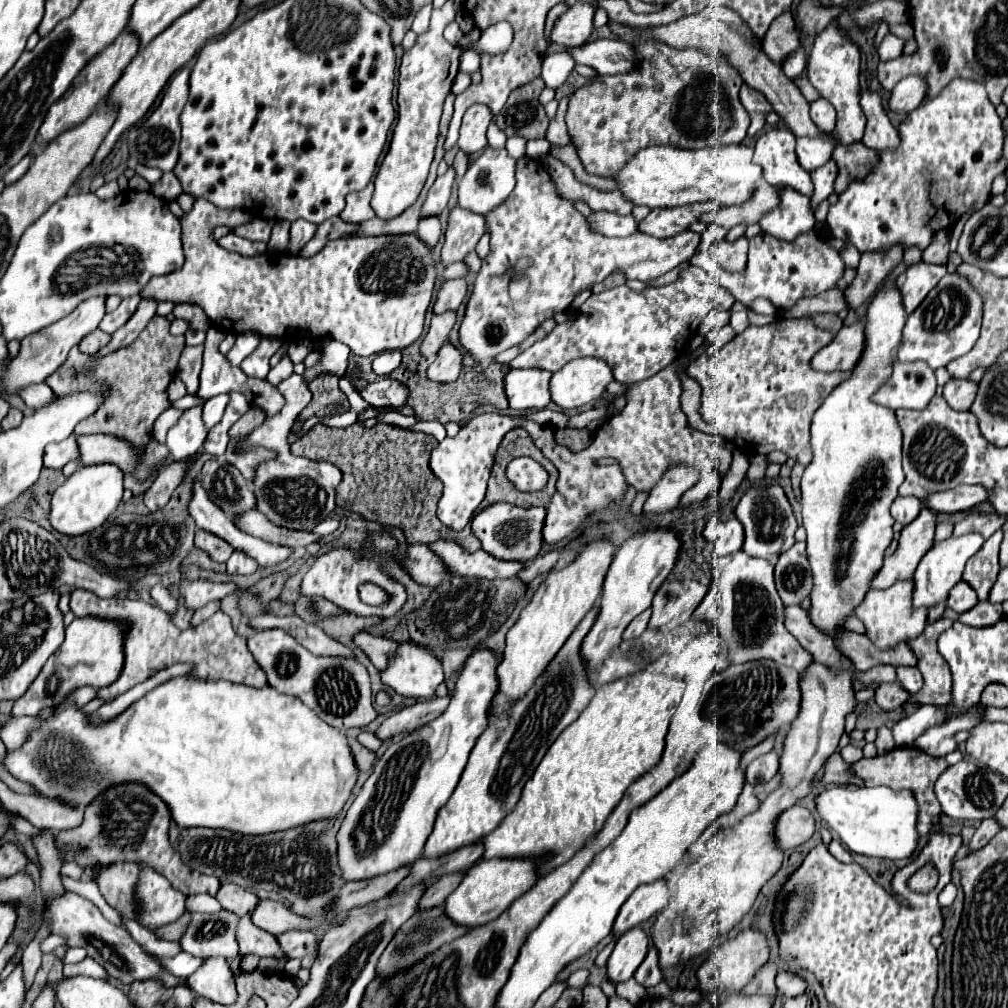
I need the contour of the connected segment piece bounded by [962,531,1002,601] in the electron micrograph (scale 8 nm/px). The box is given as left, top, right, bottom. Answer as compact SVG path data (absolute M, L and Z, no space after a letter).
M996 531L990 539L986 539L982 549L972 559L968 559L966 569L964 569L964 577L962 577L976 591L980 601L988 599L988 593L990 593L994 579L996 579L996 575L994 575L994 541L996 541L996 575L998 575L998 571L1000 571L998 547L1002 541L1002 531Z

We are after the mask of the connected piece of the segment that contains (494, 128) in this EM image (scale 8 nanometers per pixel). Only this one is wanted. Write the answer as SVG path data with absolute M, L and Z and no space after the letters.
M494 121L490 123L486 137L488 137L488 145L490 145L490 147L496 147L496 149L504 147L504 143L506 143L506 135L498 129L498 125L496 125Z

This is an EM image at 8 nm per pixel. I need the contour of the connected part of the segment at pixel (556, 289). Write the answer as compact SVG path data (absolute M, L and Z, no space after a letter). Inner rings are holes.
M520 157L516 161L516 179L518 183L510 197L486 215L490 255L482 261L482 269L472 283L464 319L458 327L462 349L482 365L488 365L498 353L520 345L544 319L566 311L576 295L592 289L594 283L604 281L610 273L620 271L628 279L650 281L682 263L692 265L700 254L701 236L692 231L670 239L656 239L644 233L624 239L598 235L586 217L554 191L554 183L538 159ZM520 277L528 279L528 287L516 293L514 283Z

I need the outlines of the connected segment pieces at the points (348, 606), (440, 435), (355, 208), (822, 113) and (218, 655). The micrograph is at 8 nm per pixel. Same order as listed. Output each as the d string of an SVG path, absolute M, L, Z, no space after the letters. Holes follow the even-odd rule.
M334 548L328 553L324 553L319 556L314 565L310 567L310 571L304 575L302 579L302 595L303 597L312 597L319 595L326 597L328 601L332 601L334 605L346 609L346 611L352 611L356 615L376 615L376 617L392 617L396 611L402 609L404 601L406 601L406 591L400 583L396 583L394 579L390 579L388 575L384 575L380 571L380 563L374 559L374 561L362 561L354 551L350 551L348 548ZM320 565L320 567L318 567ZM334 567L336 569L334 569ZM364 583L374 583L378 587L382 587L390 599L388 603L384 603L382 609L376 609L372 605L366 605L360 601L358 597L358 587L364 585Z
M438 421L418 422L417 424L408 427L408 429L417 432L424 432L435 437L439 442L446 437L446 429L444 425Z
M370 181L370 185L364 189L364 191L358 191L358 193L350 193L346 197L346 207L344 211L340 213L340 217L346 221L346 223L364 223L366 219L372 219L374 217L374 211L370 207L370 201L374 193L374 182Z
M818 99L810 105L810 119L818 129L822 129L824 133L830 133L836 125L836 111L826 99Z
M76 589L70 595L70 609L76 617L86 617L86 615L98 615L104 619L122 619L130 623L130 631L126 635L126 665L122 675L118 677L116 683L108 685L106 689L100 689L102 699L112 701L124 691L132 689L134 685L146 681L150 675L158 673L160 669L166 669L168 665L174 663L184 663L190 661L196 665L196 675L200 679L224 679L230 683L240 683L248 687L266 687L266 675L262 669L256 665L252 653L246 647L246 639L240 637L232 623L230 617L222 611L216 611L208 621L202 621L196 627L188 627L180 631L164 611L158 607L144 603L140 599L100 599L90 591Z

